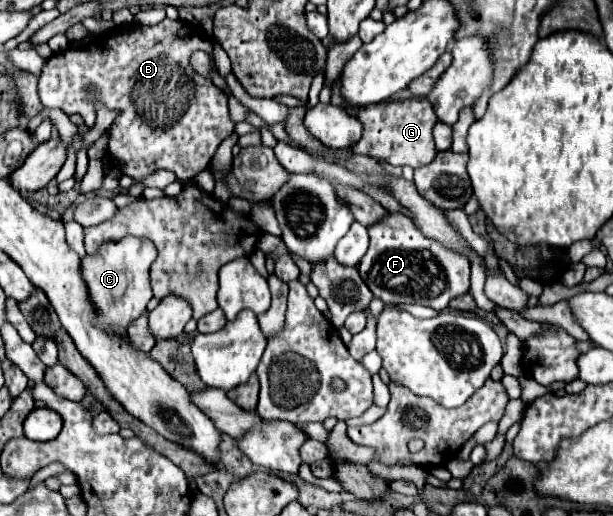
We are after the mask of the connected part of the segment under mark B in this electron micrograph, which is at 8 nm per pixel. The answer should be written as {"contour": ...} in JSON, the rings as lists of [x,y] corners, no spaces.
{"contour":[[[166,17],[158,25],[132,23],[126,27],[114,27],[112,31],[96,35],[84,45],[68,47],[62,53],[54,53],[46,61],[38,81],[40,101],[44,107],[58,107],[68,115],[78,113],[82,115],[88,127],[94,127],[94,119],[96,119],[94,107],[90,101],[78,95],[78,87],[86,87],[86,85],[98,87],[104,105],[108,109],[118,111],[118,117],[106,129],[106,133],[110,137],[108,155],[120,163],[122,175],[128,175],[134,181],[138,181],[154,169],[168,169],[176,175],[178,183],[186,183],[194,179],[198,171],[210,165],[210,159],[214,157],[218,145],[228,135],[232,135],[236,127],[236,123],[230,119],[228,97],[208,77],[198,75],[190,65],[190,55],[194,49],[206,51],[214,61],[212,43],[180,19],[172,21]]]}

